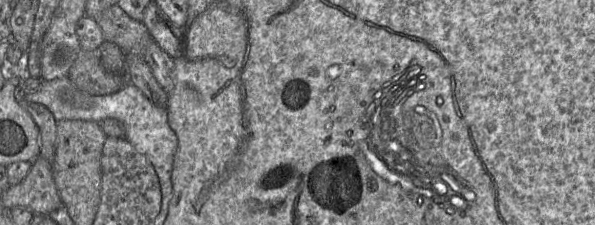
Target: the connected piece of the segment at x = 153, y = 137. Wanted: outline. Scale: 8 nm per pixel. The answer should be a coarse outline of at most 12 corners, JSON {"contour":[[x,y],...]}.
{"contour":[[69,76],[44,80],[18,102],[56,121],[114,118],[152,164],[169,208],[178,141],[166,108],[132,84],[93,96]]}

